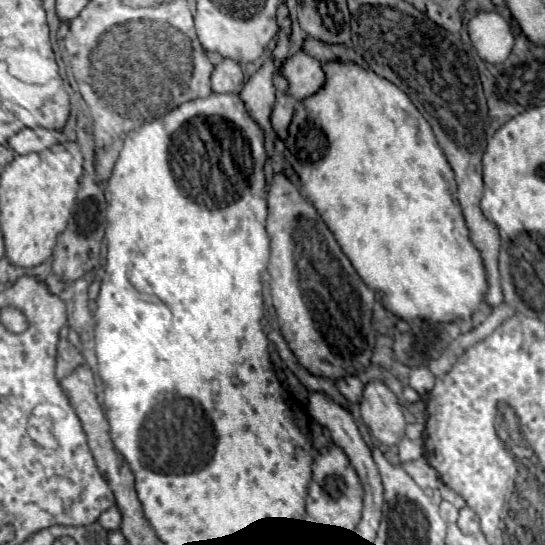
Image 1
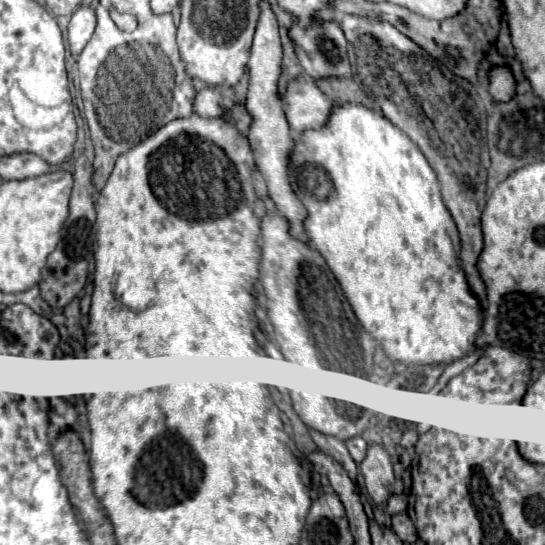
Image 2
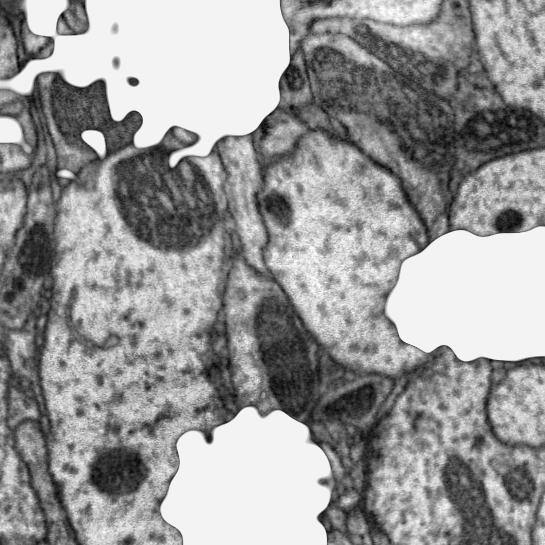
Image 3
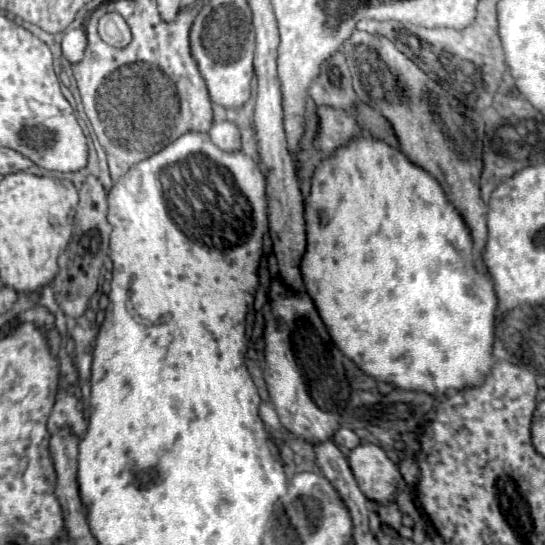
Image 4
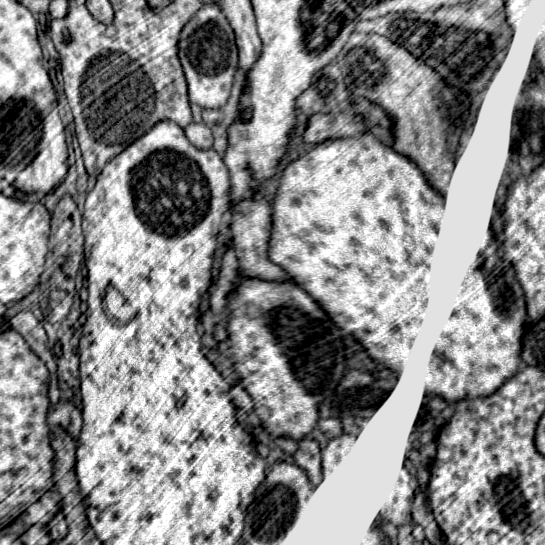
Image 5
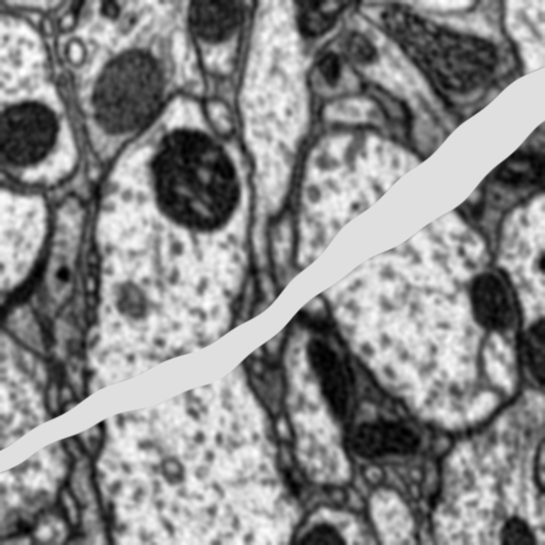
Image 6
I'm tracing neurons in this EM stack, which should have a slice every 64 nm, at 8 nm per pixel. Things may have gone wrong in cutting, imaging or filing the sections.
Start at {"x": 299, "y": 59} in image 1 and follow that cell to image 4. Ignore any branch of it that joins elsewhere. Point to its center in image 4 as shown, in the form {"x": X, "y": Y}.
{"x": 335, "y": 128}

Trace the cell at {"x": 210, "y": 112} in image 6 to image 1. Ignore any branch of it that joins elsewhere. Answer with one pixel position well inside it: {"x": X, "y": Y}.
{"x": 227, "y": 78}

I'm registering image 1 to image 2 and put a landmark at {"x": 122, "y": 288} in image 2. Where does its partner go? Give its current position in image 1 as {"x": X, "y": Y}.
{"x": 135, "y": 278}

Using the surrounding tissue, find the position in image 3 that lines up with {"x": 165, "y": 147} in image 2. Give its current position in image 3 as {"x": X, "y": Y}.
{"x": 137, "y": 162}

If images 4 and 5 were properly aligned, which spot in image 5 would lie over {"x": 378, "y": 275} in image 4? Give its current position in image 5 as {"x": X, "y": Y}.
{"x": 368, "y": 250}

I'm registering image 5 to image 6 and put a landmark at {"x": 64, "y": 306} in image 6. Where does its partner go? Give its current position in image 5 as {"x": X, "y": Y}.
{"x": 66, "y": 313}

